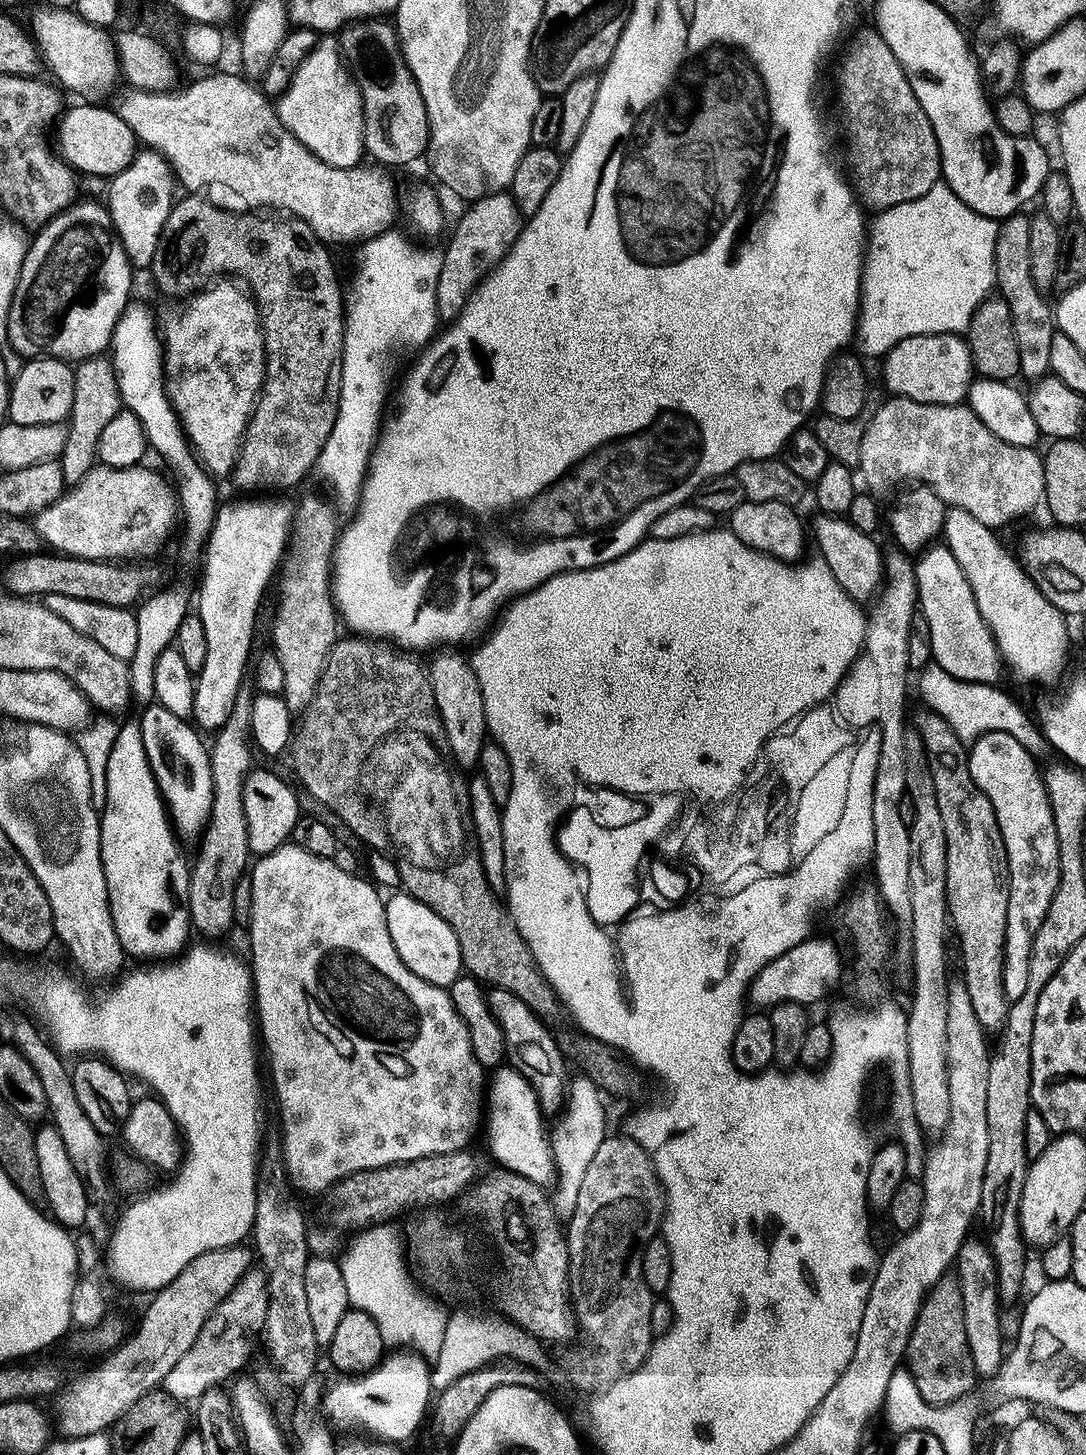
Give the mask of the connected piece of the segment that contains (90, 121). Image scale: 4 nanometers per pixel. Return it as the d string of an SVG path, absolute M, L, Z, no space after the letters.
M80 104L69 112L67 109L55 125L55 132L54 144L60 159L77 173L85 172L88 176L117 176L132 161L138 150L136 136L130 126L126 126L119 111L112 109L111 112L110 109L99 108L96 104Z

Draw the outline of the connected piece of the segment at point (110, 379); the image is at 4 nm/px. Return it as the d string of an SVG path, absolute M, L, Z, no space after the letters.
M101 354L77 363L74 368L72 413L66 421L66 446L62 446L62 454L58 457L65 485L75 486L82 482L86 474L98 464L98 438L102 438L102 430L106 430L110 418L114 418L121 410L118 378L111 359Z

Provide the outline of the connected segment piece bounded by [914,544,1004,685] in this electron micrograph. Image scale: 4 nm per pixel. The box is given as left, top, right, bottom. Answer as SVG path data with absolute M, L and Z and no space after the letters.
M942 544L931 545L915 563L917 601L930 626L933 661L960 681L995 685L1004 663L996 640L978 610L977 600L965 572L949 549Z

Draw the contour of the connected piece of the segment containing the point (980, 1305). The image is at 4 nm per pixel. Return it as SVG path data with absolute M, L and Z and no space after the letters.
M970 1236L964 1240L955 1263L957 1281L962 1290L963 1322L966 1325L967 1342L970 1344L971 1357L974 1358L976 1373L982 1378L991 1378L1001 1368L1006 1355L1006 1344L1000 1326L1000 1291L996 1259L990 1246L981 1239Z

